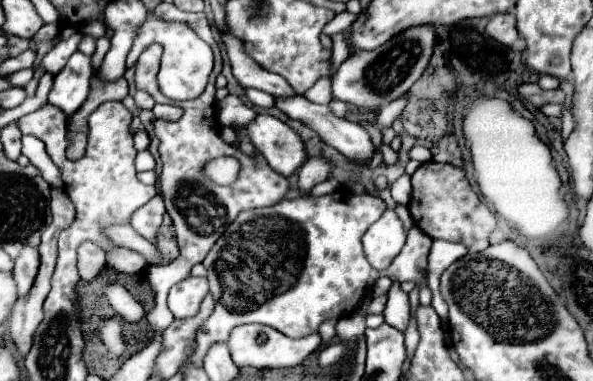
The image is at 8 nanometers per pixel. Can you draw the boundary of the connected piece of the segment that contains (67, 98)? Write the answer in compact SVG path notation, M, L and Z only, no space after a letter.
M76 51L68 65L54 77L54 87L48 95L48 103L60 107L66 113L74 113L88 97L88 81L94 75L91 57Z

